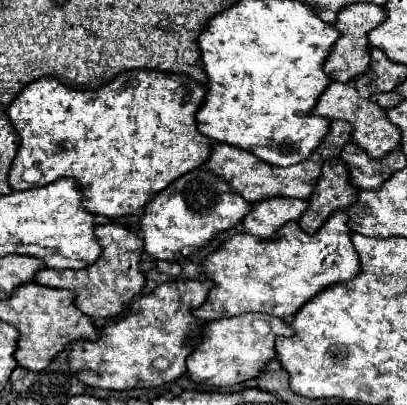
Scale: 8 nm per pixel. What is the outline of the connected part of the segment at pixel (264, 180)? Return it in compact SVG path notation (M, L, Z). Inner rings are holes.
M332 120L330 122L330 130L326 134L326 138L322 140L322 144L300 164L296 166L288 166L288 168L278 168L278 166L270 166L262 160L258 160L254 154L228 146L228 144L214 144L208 160L206 160L206 168L210 172L214 172L216 176L224 178L230 186L234 186L234 192L240 194L246 202L258 202L258 200L266 200L266 198L274 198L274 196L286 196L286 198L304 198L308 200L314 184L320 176L320 166L326 158L338 154L342 150L342 146L346 142L350 142L350 124L342 122L342 120Z

